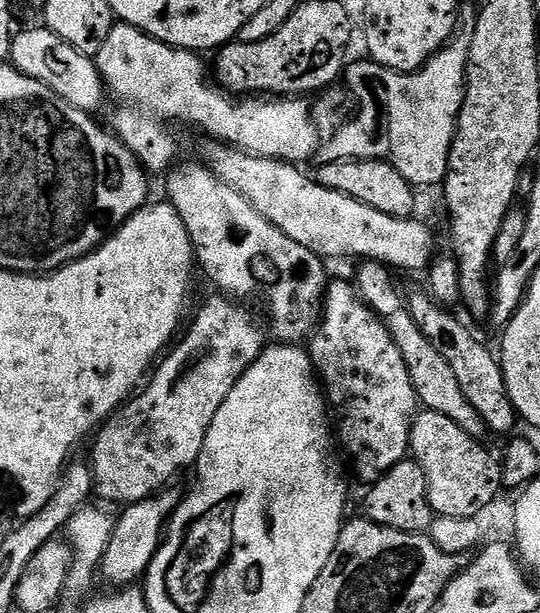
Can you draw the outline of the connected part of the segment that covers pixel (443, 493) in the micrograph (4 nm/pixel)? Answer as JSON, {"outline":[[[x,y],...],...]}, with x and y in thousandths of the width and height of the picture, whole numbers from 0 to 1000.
{"outline":[[[783,667],[767,679],[767,697],[759,701],[757,739],[765,752],[778,757],[785,770],[785,783],[793,790],[793,816],[809,842],[867,842],[881,845],[889,829],[902,827],[915,812],[924,811],[931,798],[930,763],[920,746],[915,747],[893,729],[883,715],[867,711],[852,692],[830,685],[830,679],[815,679],[815,672]]]}

